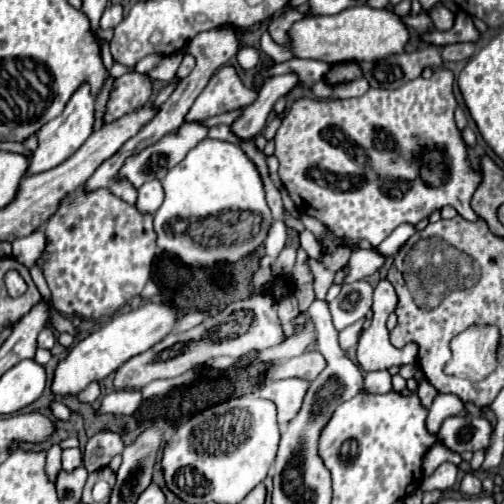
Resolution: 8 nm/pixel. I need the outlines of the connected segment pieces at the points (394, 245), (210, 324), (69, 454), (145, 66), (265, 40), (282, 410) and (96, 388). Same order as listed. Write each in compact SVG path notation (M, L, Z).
M404 223L404 225L400 225L398 229L394 229L394 233L392 233L386 241L382 241L382 245L378 245L378 251L390 257L390 255L394 255L414 233L416 233L416 227L414 227L412 223Z
M254 295L246 301L228 305L220 313L212 313L190 331L184 331L184 333L172 331L148 351L130 357L122 367L116 369L114 385L118 389L136 389L154 379L174 379L190 371L192 367L202 365L220 355L242 357L244 353L252 349L262 351L262 349L280 345L282 341L284 341L284 331L276 315L276 301L272 299L272 295Z
M78 447L62 451L62 469L70 471L70 469L80 467L80 465L82 465L82 451Z
M152 53L152 55L146 55L134 69L140 71L140 73L148 73L148 71L152 71L160 61L162 61L162 55L160 55L160 53Z
M264 31L262 33L262 51L272 59L272 61L276 61L276 63L280 63L280 61L288 61L290 57L292 57L292 51L284 51L284 49L280 49L274 41L272 41L272 37Z
M278 379L278 381L270 381L260 389L260 395L264 399L270 399L276 403L278 407L278 423L284 425L290 419L294 419L302 407L306 389L308 389L308 381L302 379Z
M92 382L84 391L77 395L82 403L88 401L92 404L100 396L100 386L98 382Z

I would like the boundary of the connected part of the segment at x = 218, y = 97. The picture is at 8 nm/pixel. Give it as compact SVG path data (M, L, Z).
M224 65L218 69L208 85L202 89L202 93L196 97L194 105L186 113L184 121L204 121L214 115L238 109L238 107L248 107L256 97L256 91L248 89L236 69L232 65Z

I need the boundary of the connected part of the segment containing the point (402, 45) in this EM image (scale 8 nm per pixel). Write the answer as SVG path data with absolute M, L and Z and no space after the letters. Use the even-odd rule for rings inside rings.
M356 5L336 15L318 15L318 17L308 15L302 21L294 23L294 27L290 29L290 37L294 55L302 59L316 59L326 63L380 61L384 57L404 53L410 41L410 31L394 11Z

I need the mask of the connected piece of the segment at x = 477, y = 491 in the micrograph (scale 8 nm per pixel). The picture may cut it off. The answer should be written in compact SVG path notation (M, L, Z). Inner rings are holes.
M468 473L464 479L462 479L462 487L460 487L462 493L468 493L472 497L480 497L484 493L482 489L482 481L478 477L474 477L472 473Z

